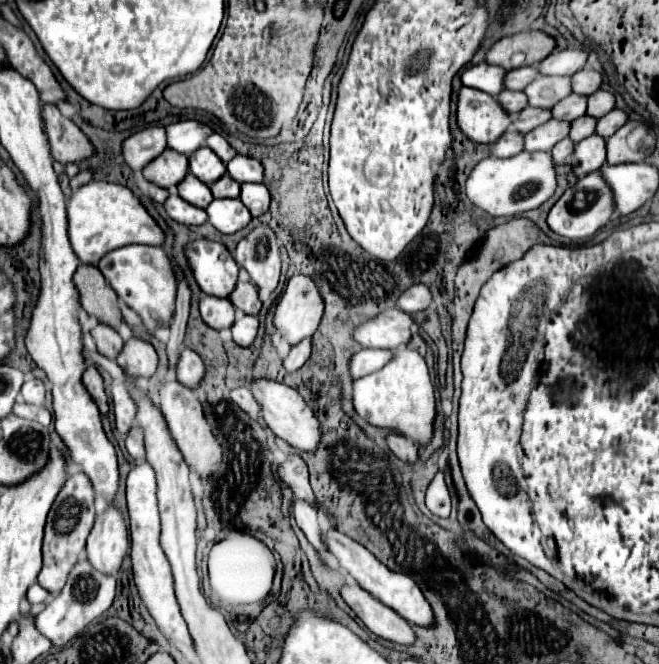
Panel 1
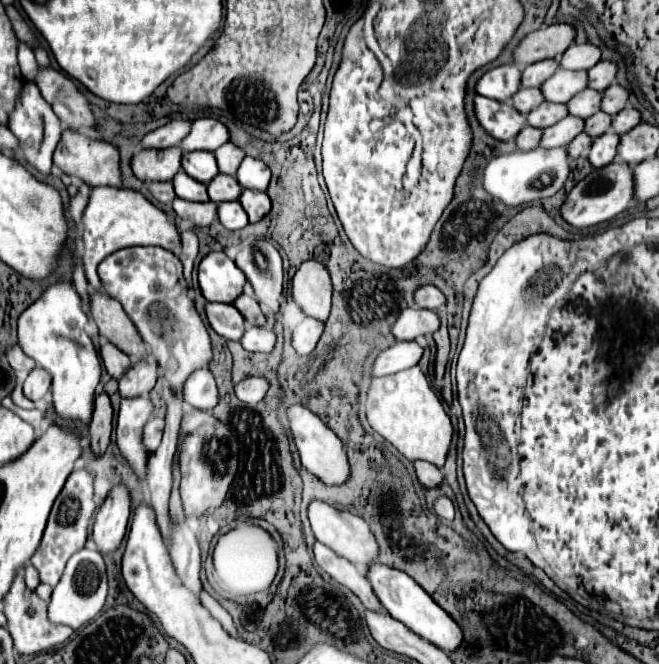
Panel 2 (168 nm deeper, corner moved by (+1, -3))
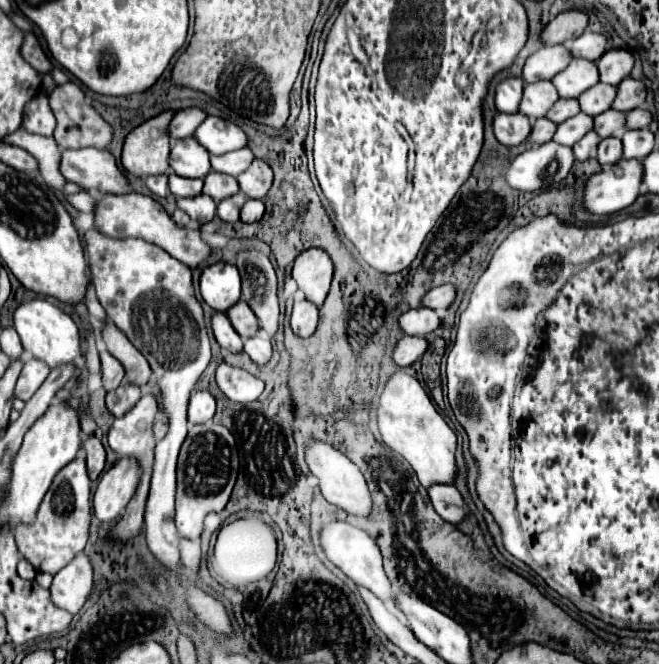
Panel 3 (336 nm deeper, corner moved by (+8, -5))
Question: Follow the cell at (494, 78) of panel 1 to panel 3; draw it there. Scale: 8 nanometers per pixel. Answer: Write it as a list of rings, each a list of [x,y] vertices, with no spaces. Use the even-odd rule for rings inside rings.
[[[507,77],[495,85],[495,107],[497,111],[515,113],[521,101],[523,81],[521,77]]]

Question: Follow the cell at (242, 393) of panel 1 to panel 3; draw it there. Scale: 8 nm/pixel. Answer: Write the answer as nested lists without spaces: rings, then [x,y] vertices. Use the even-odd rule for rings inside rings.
[[[221,363],[217,367],[217,385],[219,389],[237,403],[249,403],[249,401],[257,401],[257,397],[263,393],[265,383],[257,377],[253,377],[251,373],[231,367],[227,363]]]

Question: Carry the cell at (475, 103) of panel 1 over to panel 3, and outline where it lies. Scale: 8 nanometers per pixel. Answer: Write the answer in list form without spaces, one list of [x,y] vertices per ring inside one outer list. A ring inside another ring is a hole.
[[[495,113],[493,117],[493,131],[499,143],[507,147],[515,147],[529,137],[529,117],[521,113]]]

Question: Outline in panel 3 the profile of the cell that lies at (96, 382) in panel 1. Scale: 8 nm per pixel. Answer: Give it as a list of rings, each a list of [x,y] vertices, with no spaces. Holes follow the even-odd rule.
[[[91,435],[87,437],[85,445],[83,445],[85,453],[87,453],[87,473],[91,479],[97,479],[105,467],[105,449],[99,437]]]

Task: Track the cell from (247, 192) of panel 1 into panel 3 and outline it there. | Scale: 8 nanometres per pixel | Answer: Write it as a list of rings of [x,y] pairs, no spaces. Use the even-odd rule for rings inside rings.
[[[247,199],[243,209],[241,209],[241,221],[243,223],[255,223],[263,217],[263,211],[265,211],[265,205],[261,199]]]

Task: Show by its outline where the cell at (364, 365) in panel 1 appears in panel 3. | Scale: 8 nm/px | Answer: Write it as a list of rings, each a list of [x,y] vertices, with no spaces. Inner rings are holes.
[[[403,337],[393,353],[391,353],[391,359],[395,365],[399,367],[407,367],[411,363],[415,363],[423,353],[427,351],[427,341],[423,337]]]

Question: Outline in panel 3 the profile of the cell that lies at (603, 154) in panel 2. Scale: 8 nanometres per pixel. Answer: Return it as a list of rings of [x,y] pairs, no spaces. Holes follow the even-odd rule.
[[[615,137],[601,139],[599,149],[597,149],[597,159],[601,165],[617,163],[621,159],[621,139],[615,139]]]

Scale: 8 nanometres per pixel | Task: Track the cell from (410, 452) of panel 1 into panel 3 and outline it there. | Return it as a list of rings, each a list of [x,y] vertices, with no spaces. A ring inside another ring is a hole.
[[[431,485],[427,489],[429,499],[435,507],[435,511],[449,523],[459,523],[465,515],[463,511],[463,497],[459,495],[459,491],[453,485]]]

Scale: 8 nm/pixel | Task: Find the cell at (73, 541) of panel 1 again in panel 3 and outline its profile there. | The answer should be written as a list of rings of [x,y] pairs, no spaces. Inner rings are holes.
[[[77,457],[57,477],[53,479],[53,485],[49,493],[45,495],[45,501],[41,503],[41,509],[37,511],[37,521],[33,525],[21,525],[15,535],[15,543],[23,559],[27,559],[37,571],[57,575],[57,571],[67,565],[77,553],[83,551],[87,543],[89,523],[91,523],[91,479],[85,469],[85,459]]]

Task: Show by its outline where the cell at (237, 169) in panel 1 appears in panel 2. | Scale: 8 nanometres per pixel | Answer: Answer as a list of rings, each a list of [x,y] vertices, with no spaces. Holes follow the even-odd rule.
[[[246,157],[236,173],[236,179],[244,189],[266,191],[268,183],[270,183],[270,169],[264,161],[254,159],[254,157]]]

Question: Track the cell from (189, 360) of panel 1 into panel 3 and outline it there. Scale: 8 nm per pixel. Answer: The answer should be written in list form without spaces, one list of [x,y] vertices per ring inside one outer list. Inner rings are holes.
[[[193,391],[189,399],[189,423],[207,423],[215,415],[215,397],[209,391]]]

